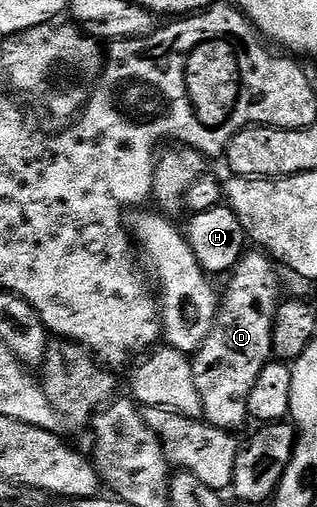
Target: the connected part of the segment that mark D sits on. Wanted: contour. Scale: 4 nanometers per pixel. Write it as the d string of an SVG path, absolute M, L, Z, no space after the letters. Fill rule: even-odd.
M245 253L236 263L227 279L228 287L222 290L210 336L190 358L194 384L202 395L203 421L229 432L239 431L239 426L249 421L250 388L254 388L262 368L274 358L272 321L282 301L281 271L267 253L256 253L260 254Z

